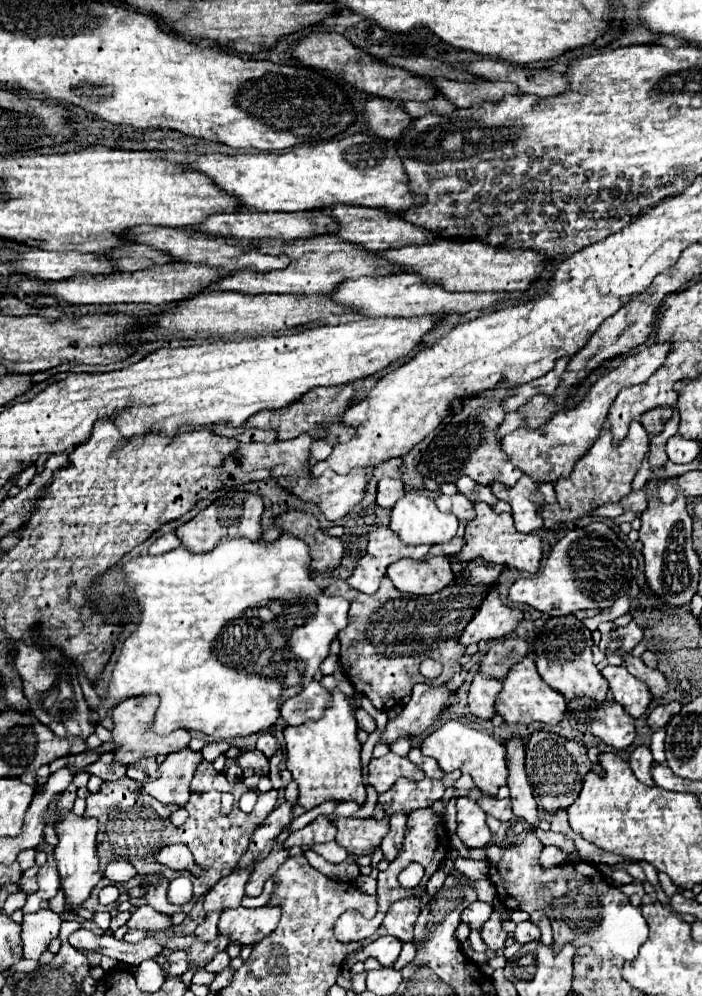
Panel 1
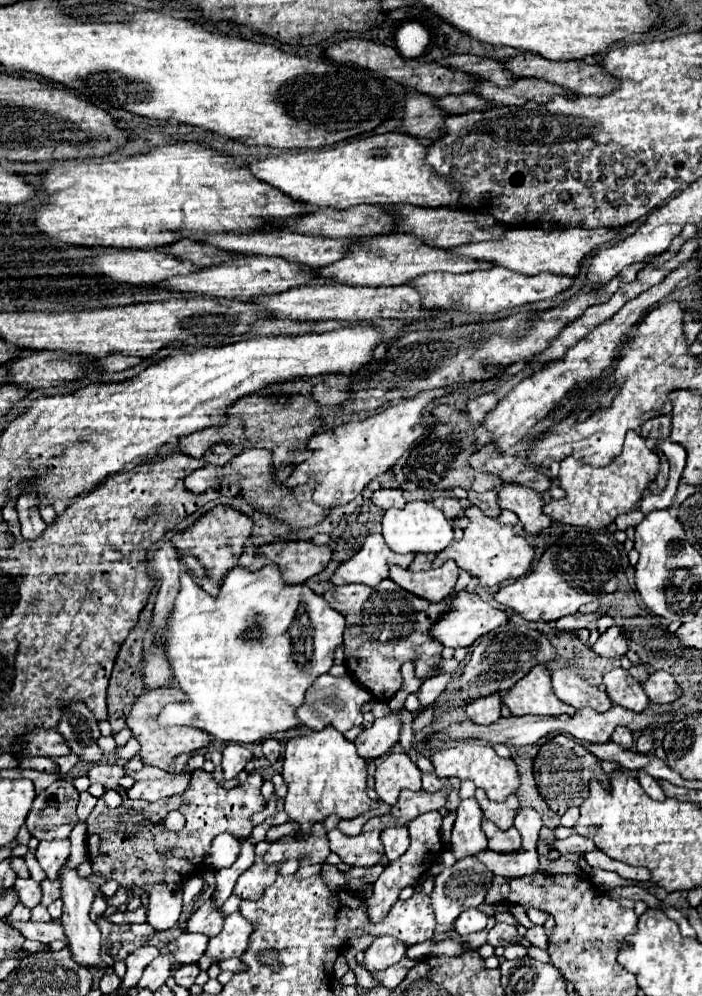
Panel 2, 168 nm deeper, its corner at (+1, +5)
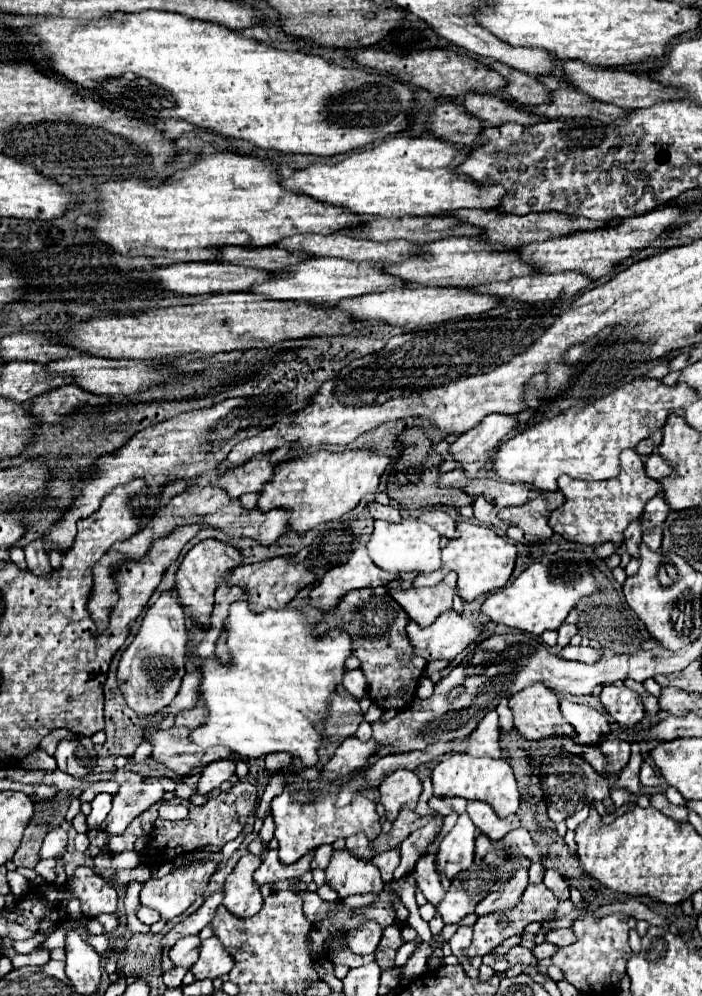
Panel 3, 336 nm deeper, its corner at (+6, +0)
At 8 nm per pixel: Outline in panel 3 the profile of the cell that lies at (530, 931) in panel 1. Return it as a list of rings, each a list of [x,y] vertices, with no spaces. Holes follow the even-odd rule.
[[[542,942],[542,944],[536,944],[536,946],[532,948],[532,954],[534,954],[538,960],[542,960],[542,958],[550,958],[550,956],[554,954],[554,950],[558,950],[558,946],[548,944],[548,942]]]

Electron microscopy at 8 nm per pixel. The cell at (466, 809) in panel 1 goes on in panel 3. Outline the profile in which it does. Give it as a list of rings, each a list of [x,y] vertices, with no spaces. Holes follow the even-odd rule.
[[[464,812],[458,816],[456,826],[448,832],[438,848],[438,866],[448,878],[454,878],[458,872],[470,868],[474,862],[474,840],[476,826]]]

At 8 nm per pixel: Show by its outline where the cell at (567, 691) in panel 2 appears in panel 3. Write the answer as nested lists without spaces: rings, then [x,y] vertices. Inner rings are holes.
[[[560,698],[560,710],[566,722],[574,726],[580,744],[598,744],[600,736],[610,732],[608,714],[600,714],[592,706],[574,704],[566,698]]]

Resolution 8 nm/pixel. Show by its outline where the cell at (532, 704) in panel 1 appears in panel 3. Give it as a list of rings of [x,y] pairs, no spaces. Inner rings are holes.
[[[542,682],[514,694],[508,706],[514,712],[514,726],[520,736],[526,740],[542,740],[554,734],[574,736],[574,728],[562,718],[558,702],[558,694]]]

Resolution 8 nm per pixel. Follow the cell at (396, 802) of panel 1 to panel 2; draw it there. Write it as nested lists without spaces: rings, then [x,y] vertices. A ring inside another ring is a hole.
[[[443,789],[443,791],[437,791],[437,793],[425,793],[425,791],[401,791],[399,795],[399,801],[397,805],[391,809],[389,815],[383,815],[383,817],[371,817],[365,827],[363,827],[363,833],[365,831],[381,831],[381,829],[387,829],[387,827],[403,827],[407,825],[409,821],[413,821],[415,817],[423,815],[423,813],[429,813],[429,811],[439,811],[441,807],[445,807],[447,803],[447,795],[449,795],[449,789]]]

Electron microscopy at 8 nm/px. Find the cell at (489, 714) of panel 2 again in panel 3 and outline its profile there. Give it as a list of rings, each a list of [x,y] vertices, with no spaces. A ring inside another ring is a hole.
[[[490,710],[478,726],[472,730],[468,736],[468,754],[474,756],[490,756],[490,758],[500,758],[500,746],[498,746],[498,714],[496,710]]]

